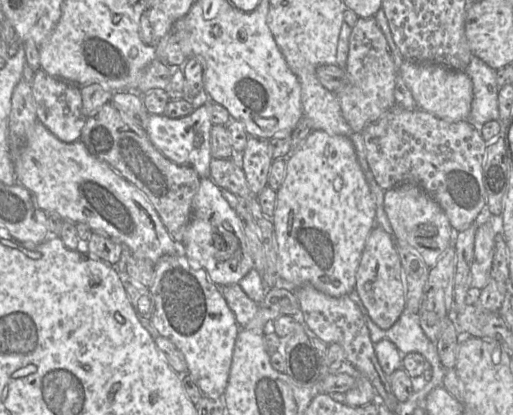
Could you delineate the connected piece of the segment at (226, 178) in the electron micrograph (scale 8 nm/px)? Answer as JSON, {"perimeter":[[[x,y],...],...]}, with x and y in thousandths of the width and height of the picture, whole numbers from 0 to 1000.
{"perimeter":[[[415,381],[409,388],[409,429],[431,455],[474,480],[499,472],[491,465],[476,412],[448,383]]]}

